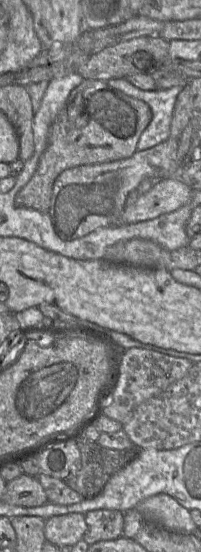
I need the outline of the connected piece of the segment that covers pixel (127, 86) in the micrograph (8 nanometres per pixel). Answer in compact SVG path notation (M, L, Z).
M112 78L106 82L123 93L146 102L151 108L152 119L139 138L138 151L152 148L170 137L175 103L183 86L143 90L125 78Z

